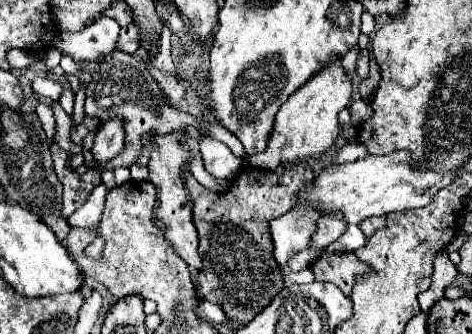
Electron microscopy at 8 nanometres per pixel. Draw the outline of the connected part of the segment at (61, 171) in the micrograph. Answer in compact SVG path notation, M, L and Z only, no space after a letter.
M57 145L51 147L51 155L55 163L55 173L63 183L63 217L67 219L75 209L79 209L87 201L93 187L101 183L101 171L89 169L83 175L71 171L69 167L65 167L65 151Z

